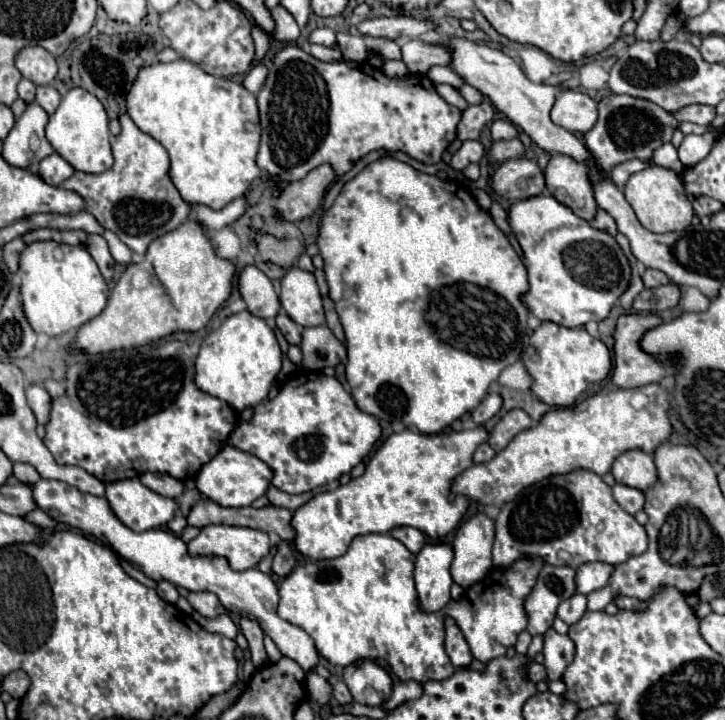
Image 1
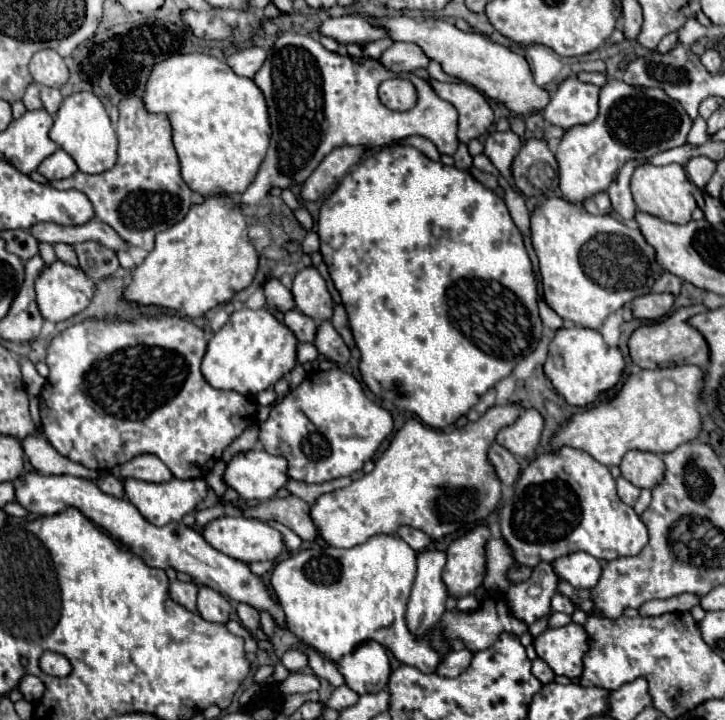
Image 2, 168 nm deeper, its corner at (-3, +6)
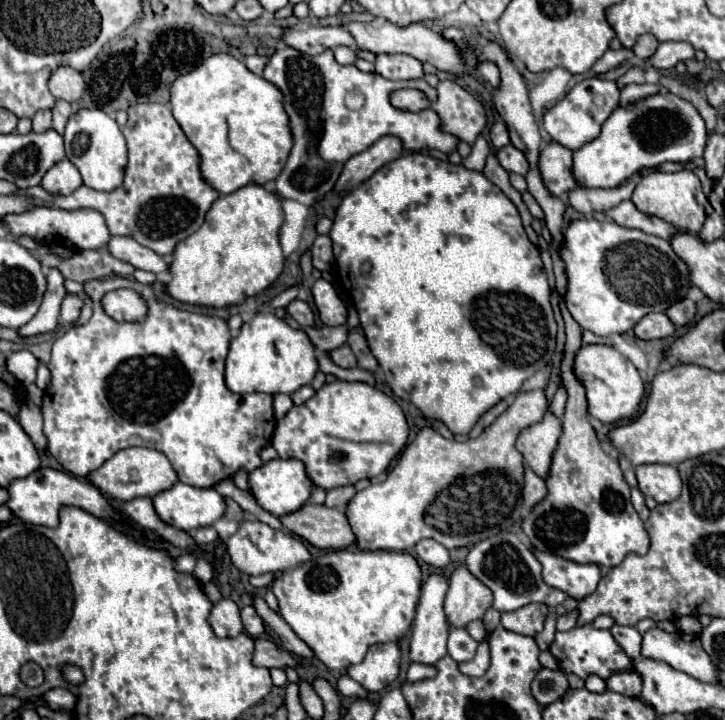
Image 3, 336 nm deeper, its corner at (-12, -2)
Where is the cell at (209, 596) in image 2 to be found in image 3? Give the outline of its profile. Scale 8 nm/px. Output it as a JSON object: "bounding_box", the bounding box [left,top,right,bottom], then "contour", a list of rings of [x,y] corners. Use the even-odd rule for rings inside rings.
{"bounding_box":[210,598,242,638],"contour":[[[224,598],[218,604],[214,604],[210,612],[210,626],[218,638],[234,638],[242,632],[242,620],[238,606]]]}

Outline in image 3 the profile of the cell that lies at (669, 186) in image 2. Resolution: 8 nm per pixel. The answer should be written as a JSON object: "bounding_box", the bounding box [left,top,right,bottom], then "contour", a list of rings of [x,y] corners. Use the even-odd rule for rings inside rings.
{"bounding_box":[632,170,708,232],"contour":[[[680,170],[680,172],[654,172],[650,176],[644,176],[632,194],[632,202],[634,206],[650,216],[658,216],[662,220],[666,220],[668,224],[680,228],[680,230],[688,230],[688,232],[700,232],[700,228],[704,226],[706,220],[706,204],[708,198],[702,192],[700,180],[696,178],[694,172],[688,170]]]}

